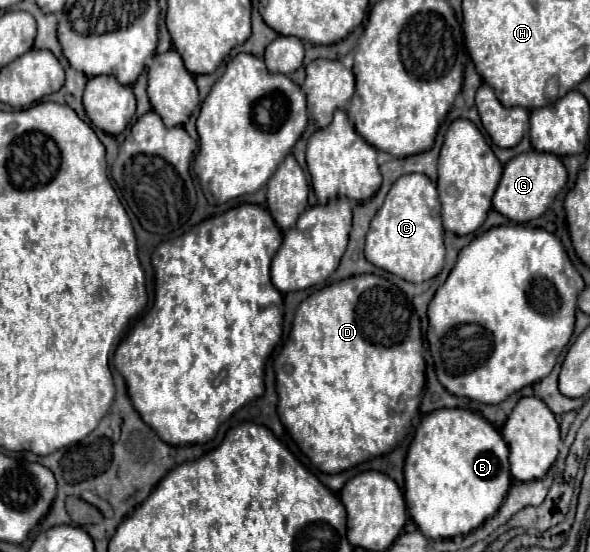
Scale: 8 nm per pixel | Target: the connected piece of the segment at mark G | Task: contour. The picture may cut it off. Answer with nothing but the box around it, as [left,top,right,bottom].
[493,152,567,222]

